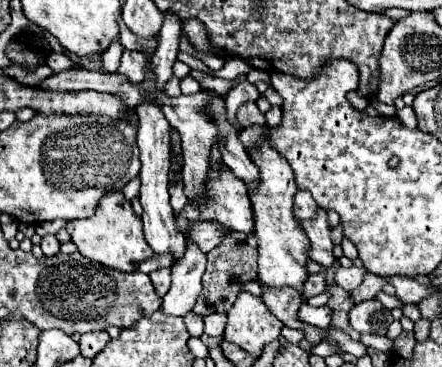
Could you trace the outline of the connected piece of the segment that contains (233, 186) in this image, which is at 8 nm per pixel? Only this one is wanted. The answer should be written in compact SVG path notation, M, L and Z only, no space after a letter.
M211 165L209 171L209 183L207 183L207 195L209 195L209 203L207 207L203 207L201 211L197 211L191 203L185 207L185 211L177 217L177 225L181 229L181 233L187 231L187 223L189 221L219 221L221 225L239 231L239 233L253 233L255 229L255 215L253 215L253 207L251 207L251 199L247 193L247 187L243 185L243 181L235 181L235 177L231 177L231 171L217 171L215 165Z

